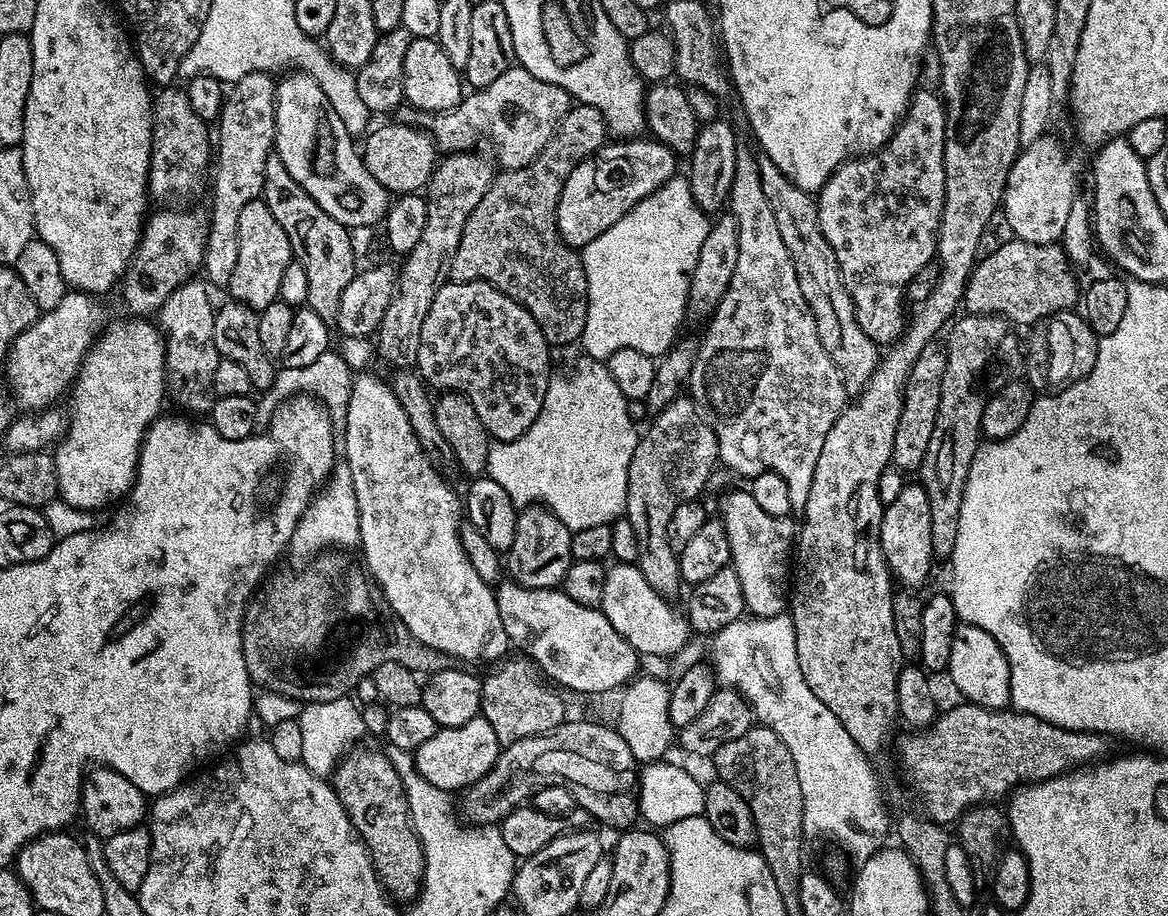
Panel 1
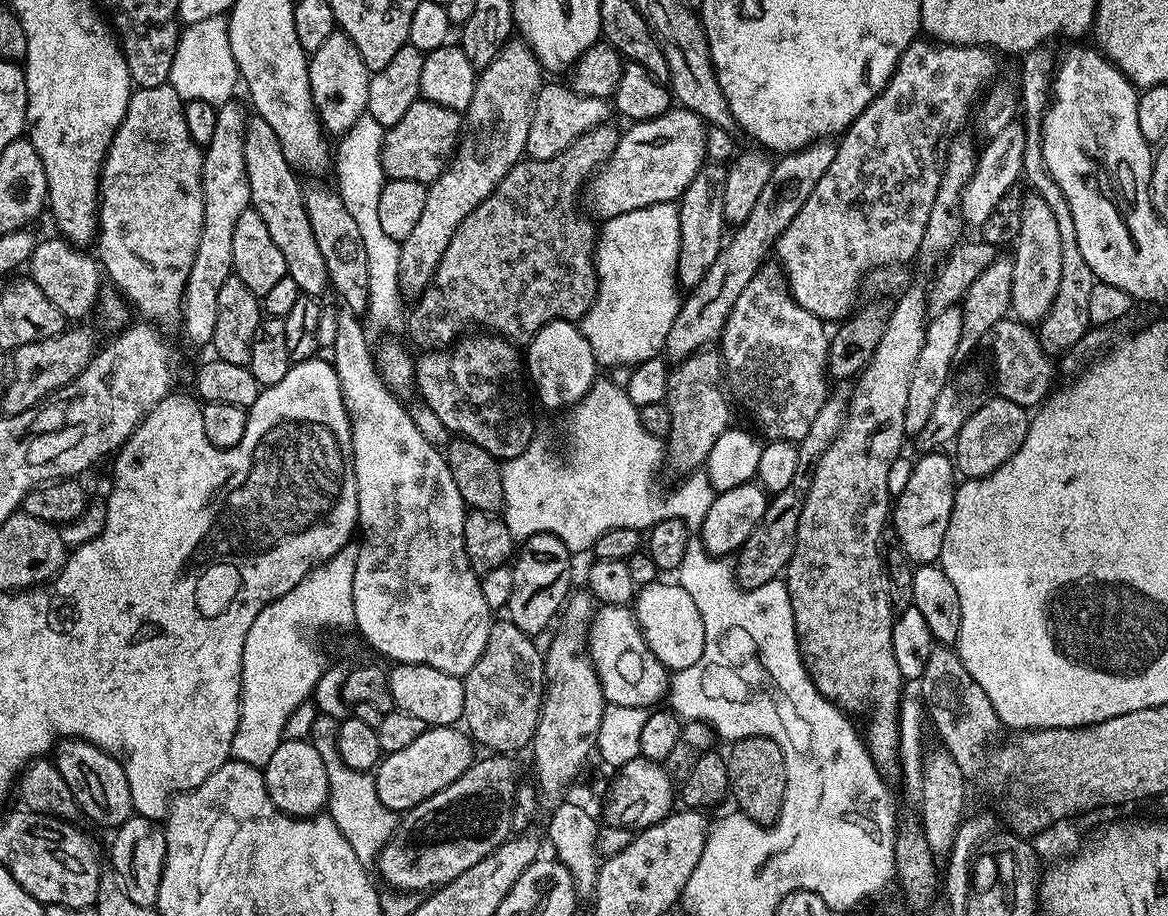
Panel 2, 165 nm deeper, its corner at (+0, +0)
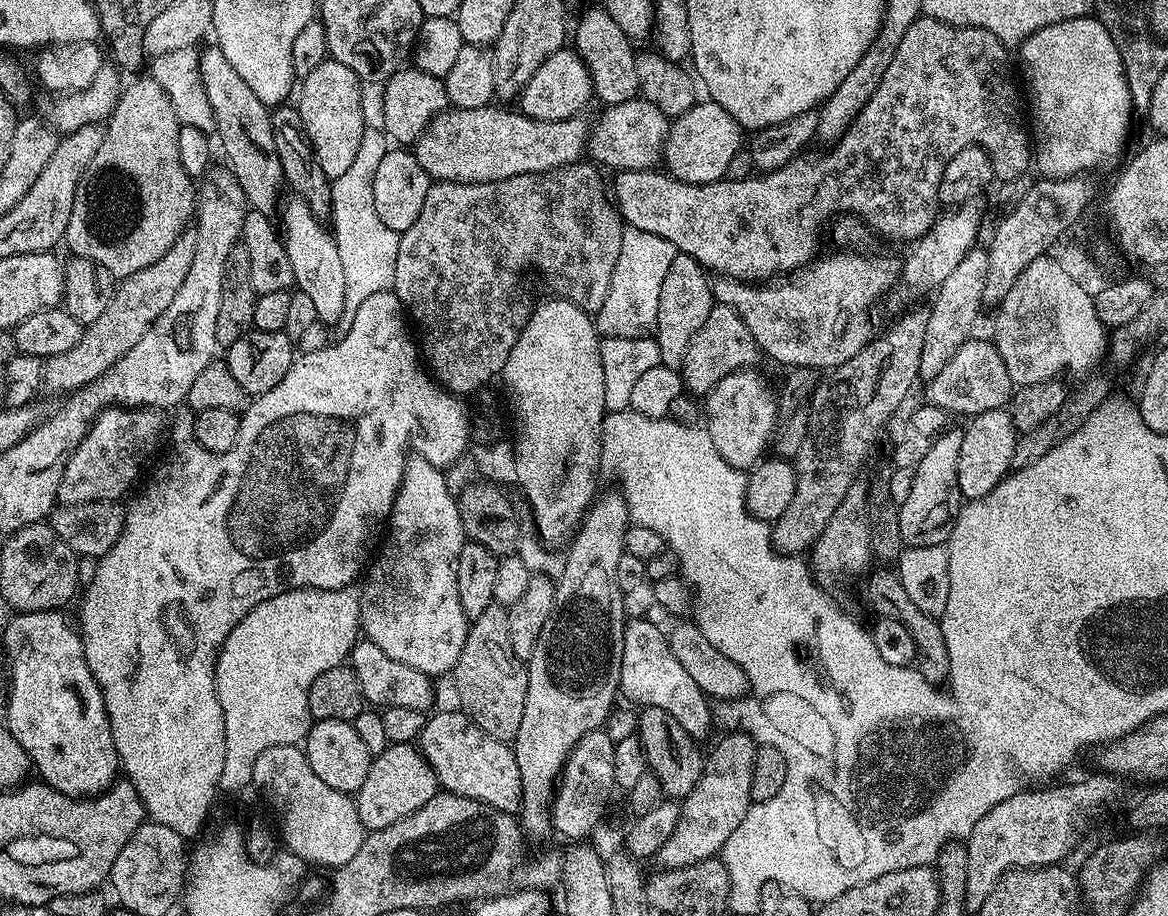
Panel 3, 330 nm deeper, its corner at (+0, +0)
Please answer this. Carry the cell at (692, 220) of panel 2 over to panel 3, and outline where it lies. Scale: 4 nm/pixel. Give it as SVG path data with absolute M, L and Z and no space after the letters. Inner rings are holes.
M678 254L666 274L660 287L658 302L658 322L654 333L658 346L661 347L661 363L669 366L680 366L684 363L686 350L690 350L690 342L698 330L702 330L702 322L710 318L713 306L712 280L706 268L692 256Z

